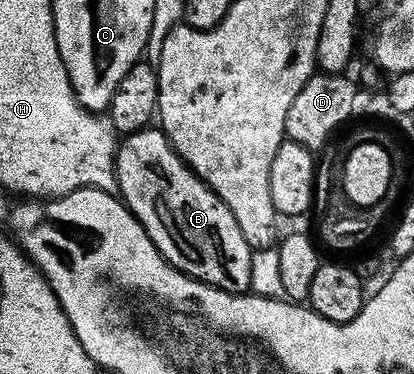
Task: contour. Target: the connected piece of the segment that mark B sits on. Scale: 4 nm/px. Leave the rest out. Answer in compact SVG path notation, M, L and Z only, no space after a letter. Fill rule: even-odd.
M147 127L125 134L121 140L122 146L117 147L114 154L116 189L126 208L144 227L148 239L152 239L156 251L160 251L169 265L192 279L229 293L247 292L252 279L254 253L244 239L244 231L240 231L240 223L236 223L232 211L228 211L225 203L182 162L181 155L171 147L161 128Z

